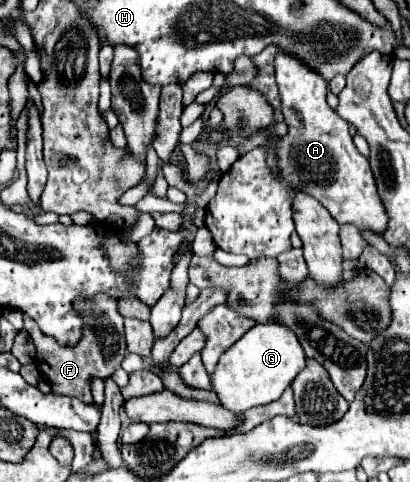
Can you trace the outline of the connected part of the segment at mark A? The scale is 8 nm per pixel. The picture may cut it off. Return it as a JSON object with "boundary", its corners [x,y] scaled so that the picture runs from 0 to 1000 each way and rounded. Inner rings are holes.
{"boundary":[[[676,110],[671,151],[705,268],[671,301],[676,346],[656,351],[651,309],[632,305],[583,326],[568,346],[544,359],[529,405],[505,425],[500,450],[500,467],[515,475],[524,508],[559,525],[593,525],[607,537],[637,529],[676,533],[680,525],[705,521],[705,492],[720,475],[715,409],[729,396],[783,417],[827,467],[856,463],[876,479],[934,488],[949,450],[920,405],[900,334],[871,313],[851,280],[851,255],[822,243],[822,234],[798,218],[798,172],[778,151],[763,151],[763,143],[695,110]]]}

